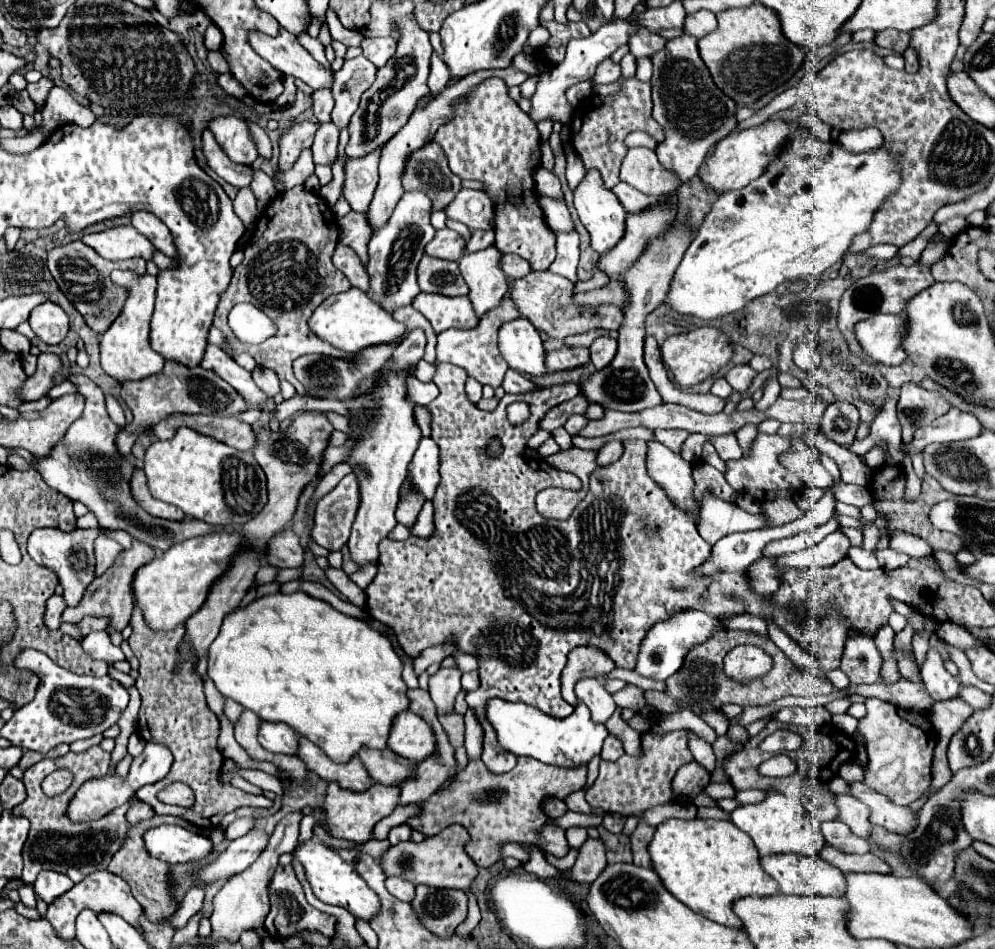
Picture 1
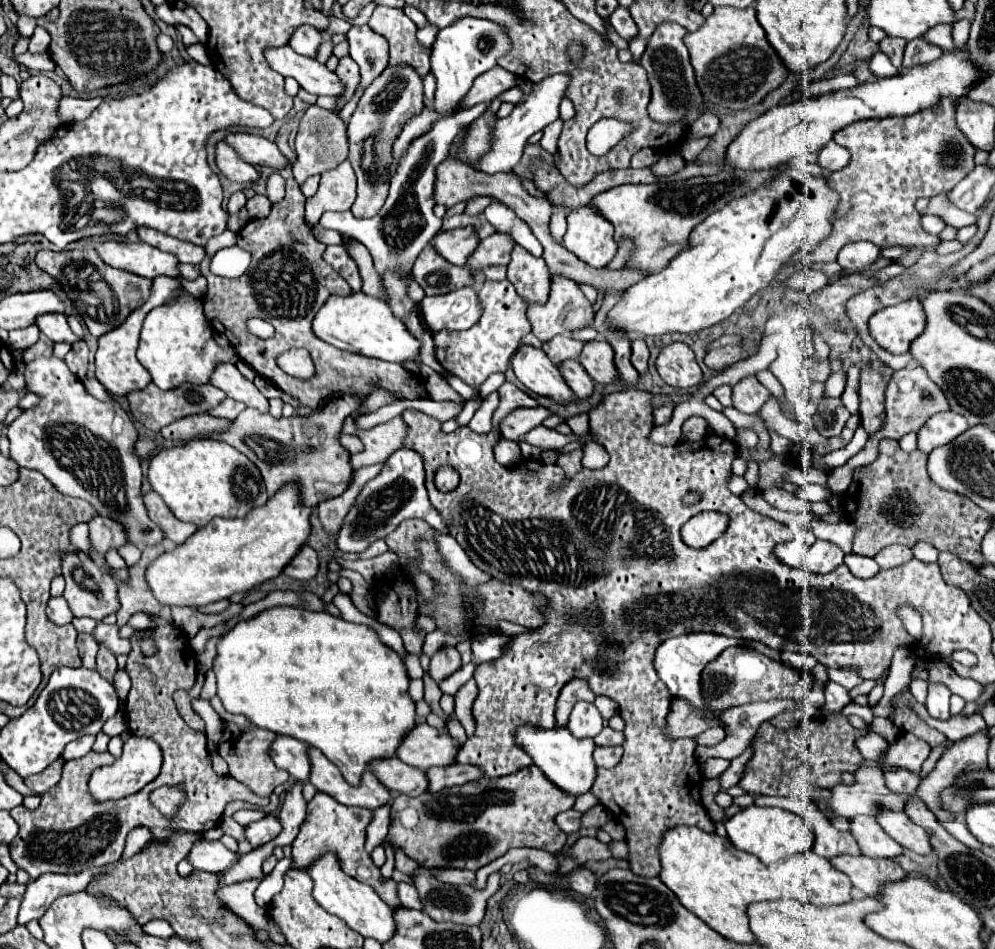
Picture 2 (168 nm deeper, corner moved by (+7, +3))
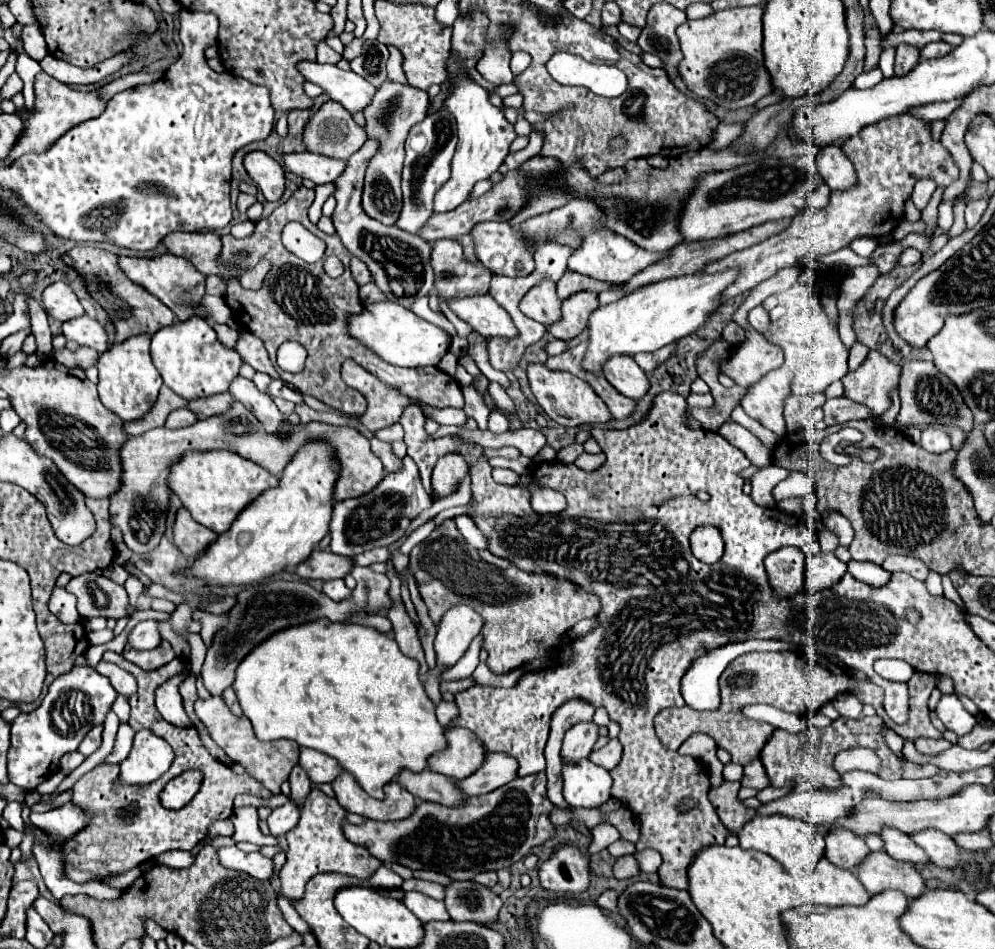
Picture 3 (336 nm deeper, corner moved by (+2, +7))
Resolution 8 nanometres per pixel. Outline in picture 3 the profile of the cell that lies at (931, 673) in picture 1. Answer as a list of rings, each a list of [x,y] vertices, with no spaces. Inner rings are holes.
[[[943,694],[943,696],[941,696],[941,700],[939,700],[939,704],[937,704],[937,716],[939,716],[941,722],[943,722],[949,730],[953,730],[957,736],[967,734],[967,732],[977,724],[975,716],[969,714],[969,712],[961,706],[961,702],[957,700],[955,694]]]

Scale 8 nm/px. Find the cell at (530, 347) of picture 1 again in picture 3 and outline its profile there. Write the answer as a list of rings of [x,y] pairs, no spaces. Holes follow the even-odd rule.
[[[529,364],[527,366],[527,378],[529,386],[545,410],[545,414],[555,420],[561,426],[581,426],[581,424],[603,424],[611,418],[605,402],[593,392],[593,388],[579,376],[573,376],[571,372],[565,370],[553,370],[547,364]]]

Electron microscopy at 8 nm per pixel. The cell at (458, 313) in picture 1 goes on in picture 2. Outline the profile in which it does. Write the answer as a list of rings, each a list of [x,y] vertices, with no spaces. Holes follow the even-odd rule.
[[[460,288],[444,296],[426,296],[420,312],[432,330],[468,330],[480,320],[480,302],[474,288]]]

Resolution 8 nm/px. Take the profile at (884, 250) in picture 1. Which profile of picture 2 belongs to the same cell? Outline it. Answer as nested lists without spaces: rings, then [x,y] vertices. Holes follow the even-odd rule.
[[[854,242],[846,244],[838,254],[838,264],[842,268],[864,268],[876,262],[880,256],[880,248],[872,242]]]

